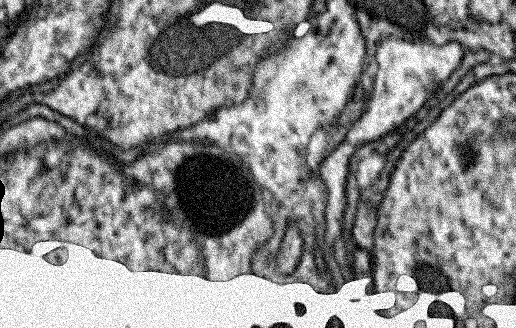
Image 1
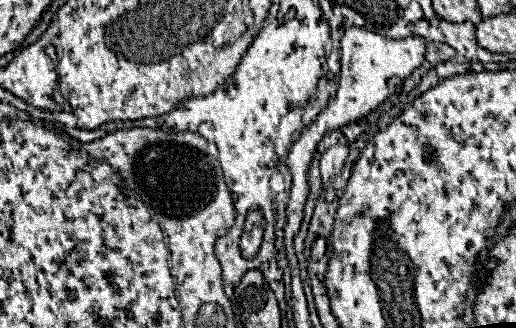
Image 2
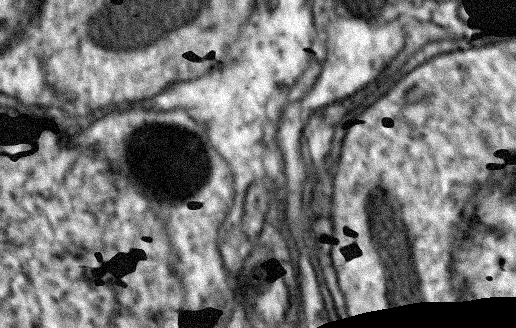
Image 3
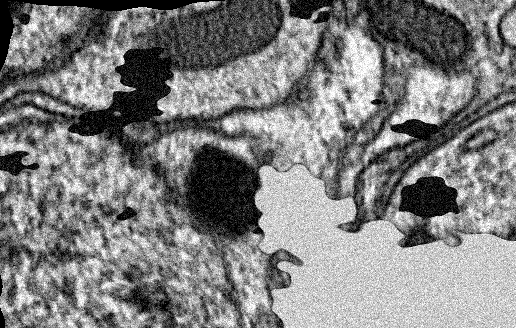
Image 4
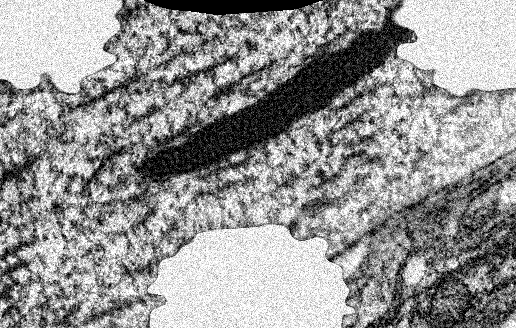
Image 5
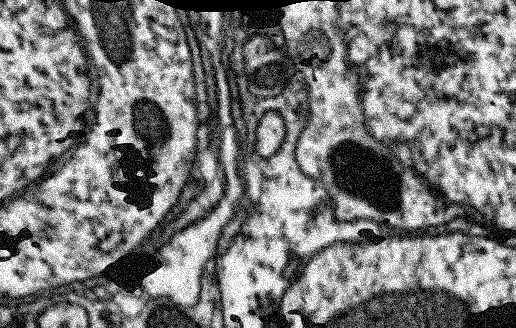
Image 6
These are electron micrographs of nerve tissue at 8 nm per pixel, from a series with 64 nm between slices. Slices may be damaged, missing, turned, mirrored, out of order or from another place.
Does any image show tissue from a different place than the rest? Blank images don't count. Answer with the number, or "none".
5

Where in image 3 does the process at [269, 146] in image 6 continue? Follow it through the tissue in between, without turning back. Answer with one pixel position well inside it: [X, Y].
[256, 204]

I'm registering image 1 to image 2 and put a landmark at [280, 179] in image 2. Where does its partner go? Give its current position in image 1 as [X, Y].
[317, 190]

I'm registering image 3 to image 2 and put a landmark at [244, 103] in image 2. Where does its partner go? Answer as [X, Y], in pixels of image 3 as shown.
[228, 84]

